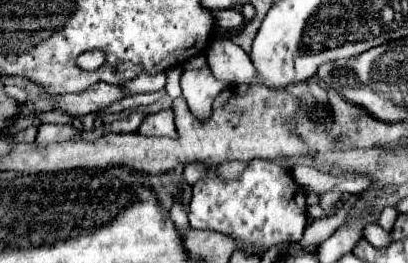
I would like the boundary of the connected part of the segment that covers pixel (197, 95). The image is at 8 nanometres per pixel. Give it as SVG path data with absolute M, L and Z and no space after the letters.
M208 67L186 69L182 73L180 83L182 83L182 97L186 99L190 111L198 119L210 117L212 101L228 87L228 83L216 79Z

